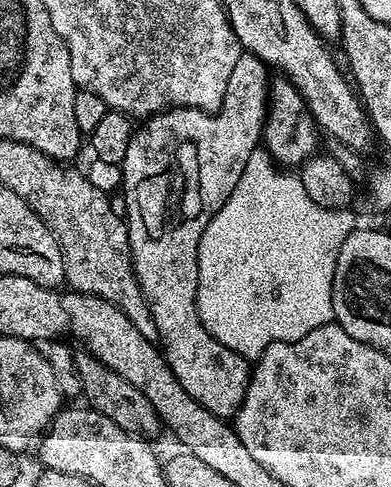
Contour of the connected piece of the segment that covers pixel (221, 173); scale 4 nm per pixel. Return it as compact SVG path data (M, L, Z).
M242 53L231 69L231 81L227 81L227 93L223 105L215 112L200 111L190 107L175 107L155 115L148 116L145 123L134 130L127 145L125 160L119 165L121 183L125 186L125 211L129 228L129 253L133 262L133 272L137 275L137 284L151 309L155 321L156 338L163 348L163 354L171 373L211 413L226 421L232 420L241 407L247 393L251 374L250 360L239 353L227 349L203 325L197 312L197 286L199 285L199 265L197 250L203 229L211 221L213 214L231 197L247 157L258 150L265 134L265 113L269 109L269 89L271 71L259 57Z

